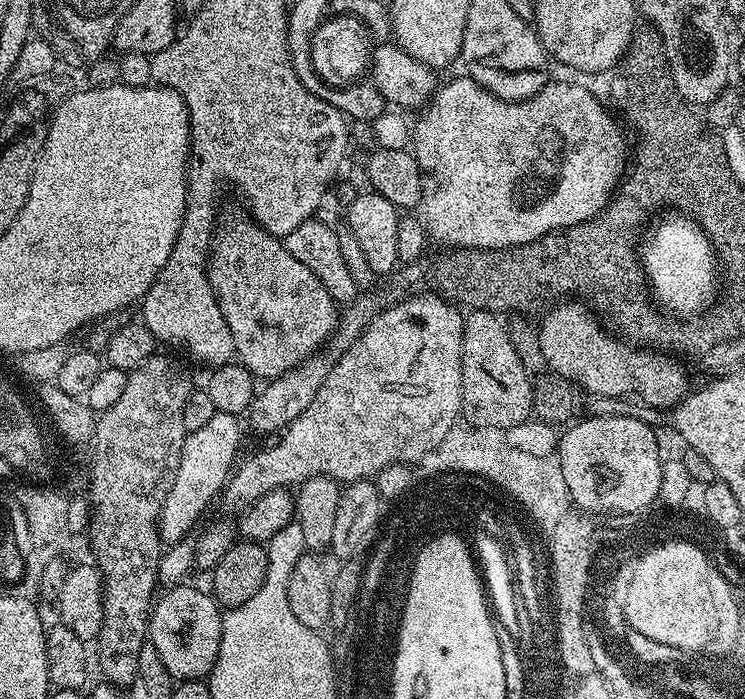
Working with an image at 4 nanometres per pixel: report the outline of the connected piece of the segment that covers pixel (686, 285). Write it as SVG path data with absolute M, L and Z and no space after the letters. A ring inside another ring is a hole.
M670 214L648 236L648 241L642 248L642 272L646 284L652 287L652 296L668 312L676 316L696 316L707 309L717 299L716 270L718 271L717 255L712 248L708 236L700 229L700 225L683 214Z

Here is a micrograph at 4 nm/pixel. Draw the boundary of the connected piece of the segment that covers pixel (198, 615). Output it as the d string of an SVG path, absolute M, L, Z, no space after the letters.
M169 587L165 596L155 601L148 618L148 640L158 650L172 679L204 680L211 673L222 642L222 609L207 591L200 588Z

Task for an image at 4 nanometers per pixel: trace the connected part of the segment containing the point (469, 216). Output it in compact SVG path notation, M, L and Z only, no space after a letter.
M460 74L457 80L448 80L439 85L430 99L424 104L421 114L414 120L414 131L410 136L410 148L414 153L421 172L424 173L422 182L422 198L419 211L424 212L422 223L424 231L433 241L436 240L448 250L457 248L516 248L520 244L528 244L550 232L558 232L561 228L569 228L575 224L586 222L604 209L604 205L616 191L625 171L626 161L630 156L629 141L625 129L615 120L602 101L587 87L580 87L573 82L549 82L542 90L525 100L503 100L487 92L478 81L467 74Z

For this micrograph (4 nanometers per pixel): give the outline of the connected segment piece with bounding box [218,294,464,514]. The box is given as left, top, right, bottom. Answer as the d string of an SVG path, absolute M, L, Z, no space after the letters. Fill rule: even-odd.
M439 294L412 296L387 308L377 312L364 327L363 334L336 359L330 374L326 374L326 382L322 382L318 394L314 394L314 402L283 429L281 440L273 448L239 461L218 497L218 505L224 511L221 513L239 513L262 498L262 494L275 488L291 489L311 476L328 476L337 482L372 480L394 460L420 456L444 438L448 430L456 428L452 415L456 413L457 396L461 394L464 333L461 309Z

